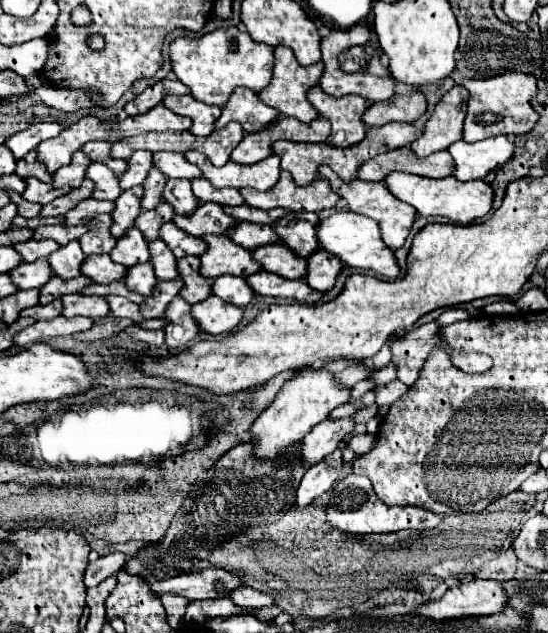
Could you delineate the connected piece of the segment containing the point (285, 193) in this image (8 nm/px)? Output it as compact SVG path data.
M281 171L279 183L271 191L253 191L243 189L245 203L257 209L275 209L283 207L287 211L313 211L319 213L323 209L331 209L341 199L329 185L327 179L317 179L311 185L299 187L295 185L289 171Z

